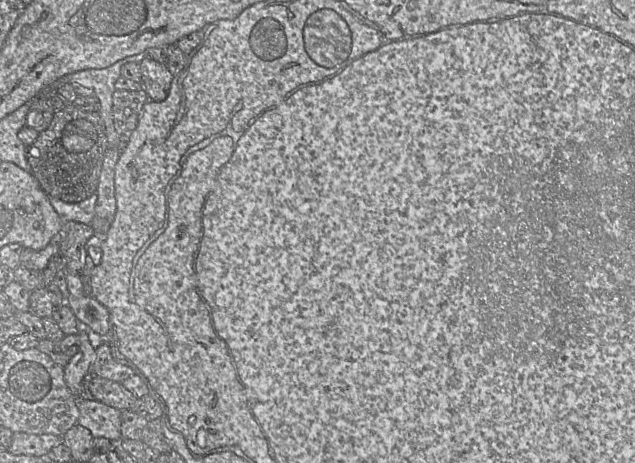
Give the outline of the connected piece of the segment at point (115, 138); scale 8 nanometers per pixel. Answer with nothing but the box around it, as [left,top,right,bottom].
[42,51,147,148]

